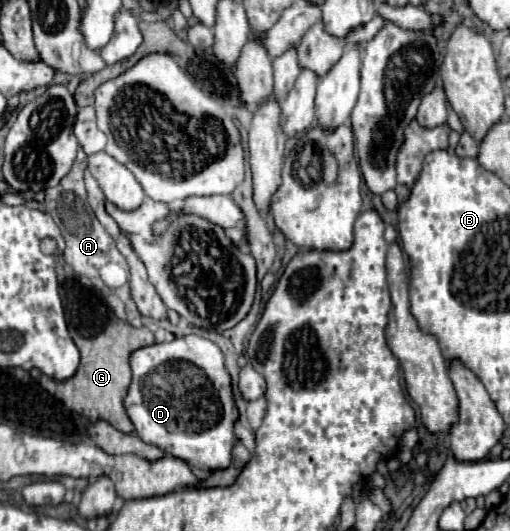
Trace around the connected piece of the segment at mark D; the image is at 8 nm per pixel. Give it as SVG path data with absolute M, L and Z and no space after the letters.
M183 336L175 338L173 342L145 346L131 354L131 370L133 382L129 394L125 398L125 408L135 424L135 432L143 442L159 446L165 454L181 458L195 468L209 468L209 470L223 470L231 464L231 450L237 442L235 436L235 422L239 418L231 376L225 368L225 358L221 348L201 336Z

